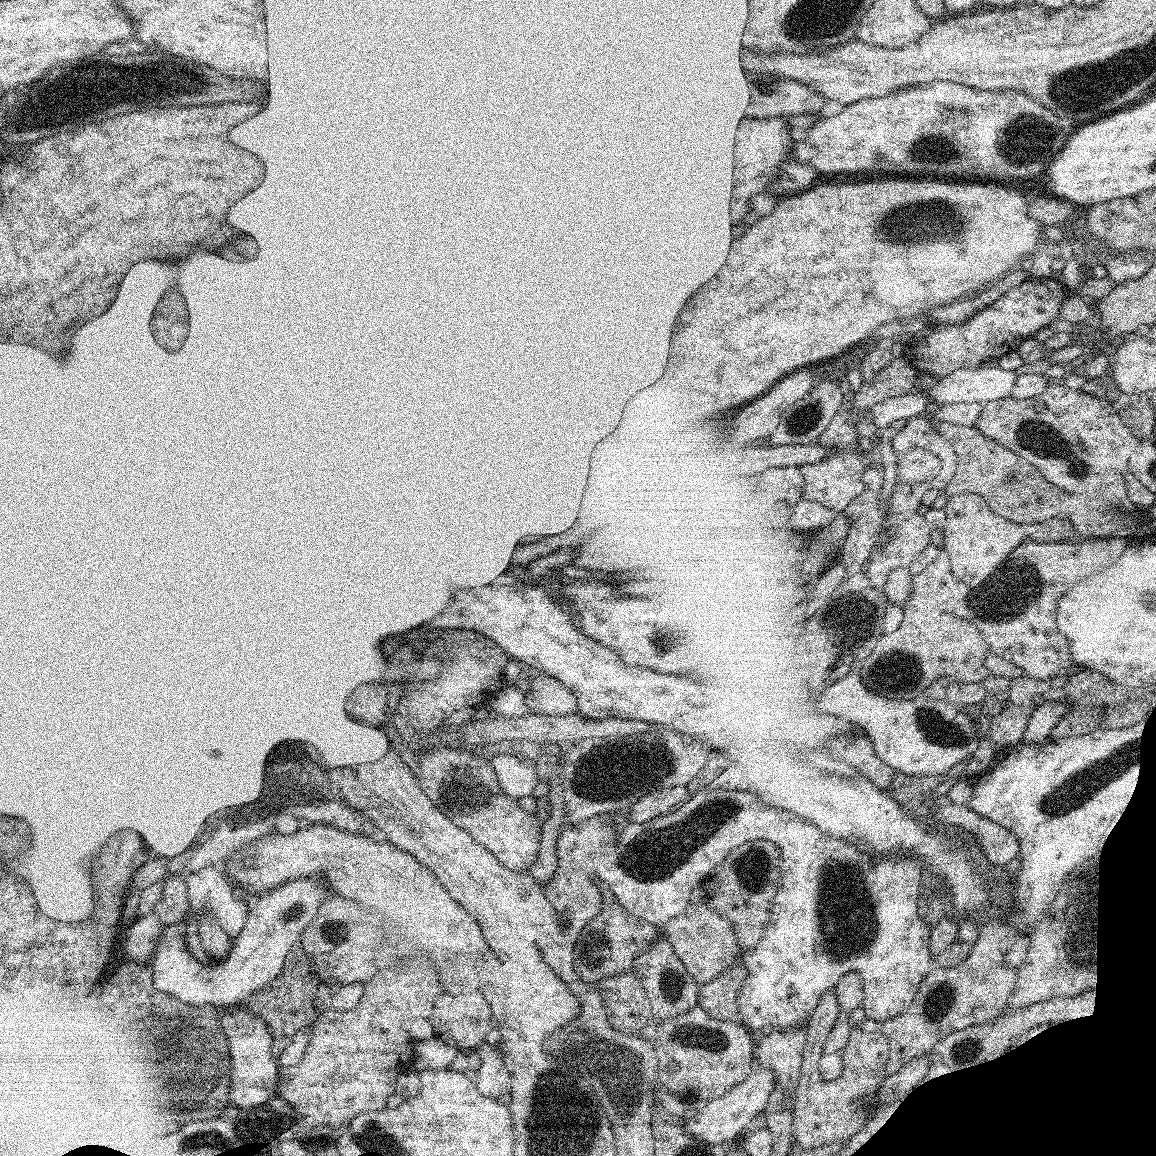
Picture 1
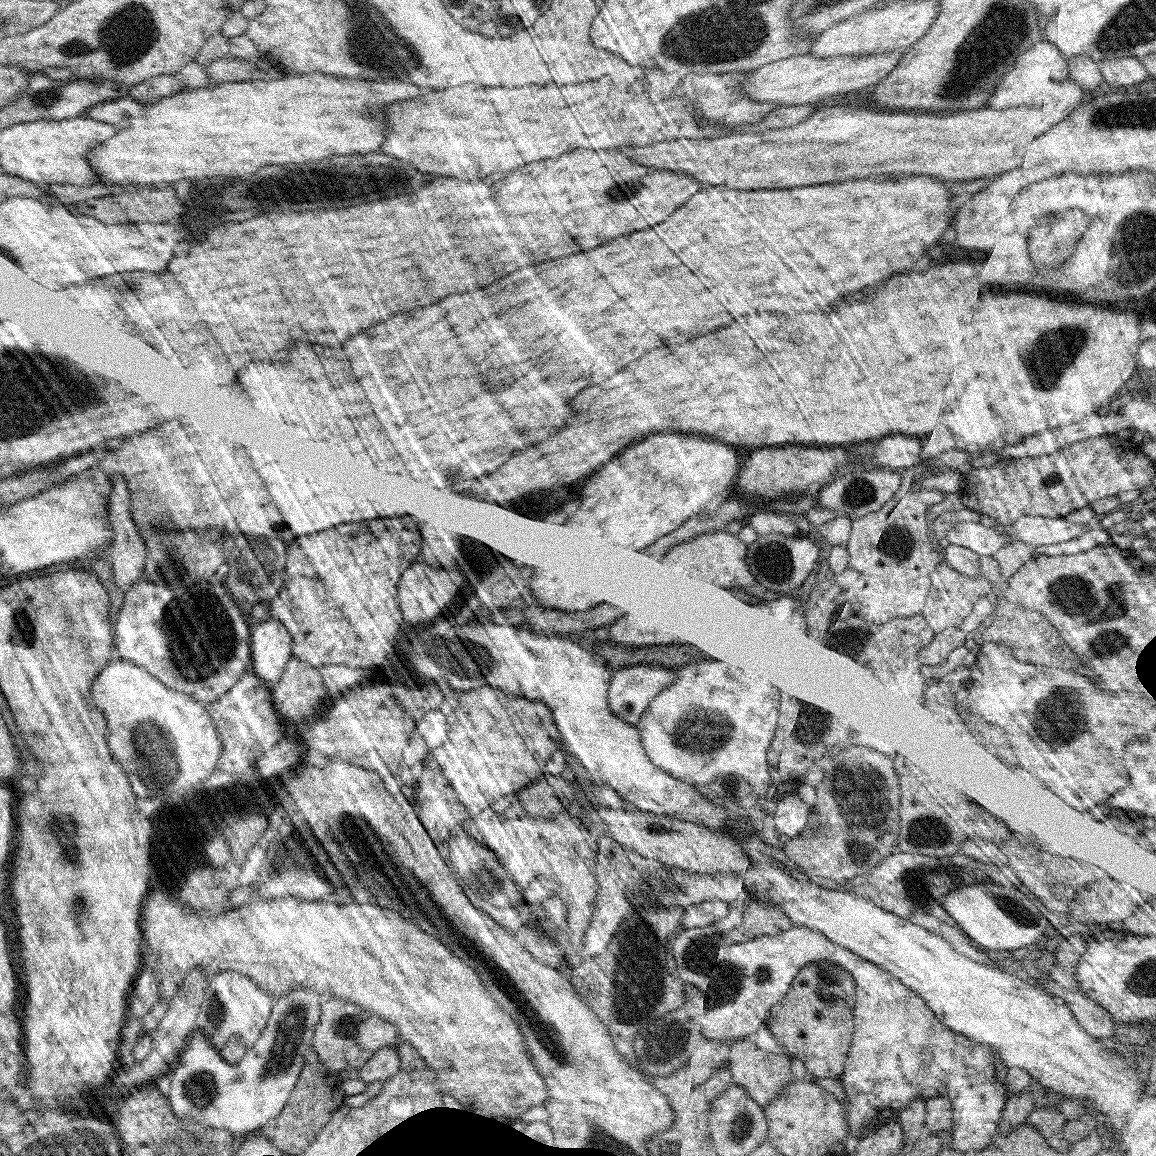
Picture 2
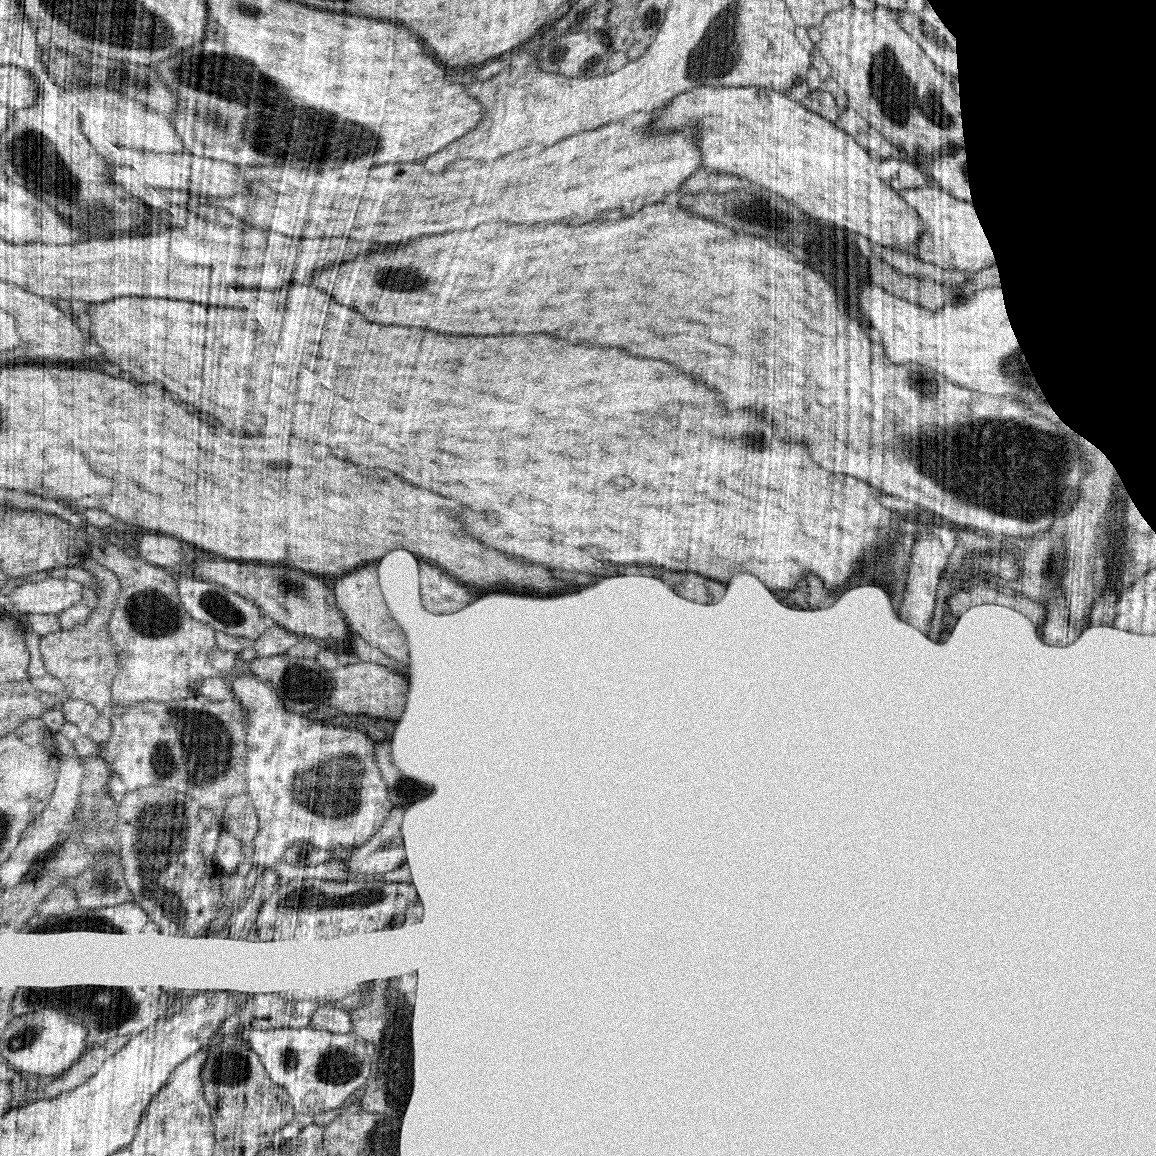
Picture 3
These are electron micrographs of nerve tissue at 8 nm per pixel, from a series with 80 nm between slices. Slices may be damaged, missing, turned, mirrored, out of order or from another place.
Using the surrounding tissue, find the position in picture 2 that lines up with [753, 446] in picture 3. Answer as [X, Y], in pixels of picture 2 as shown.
[316, 378]

